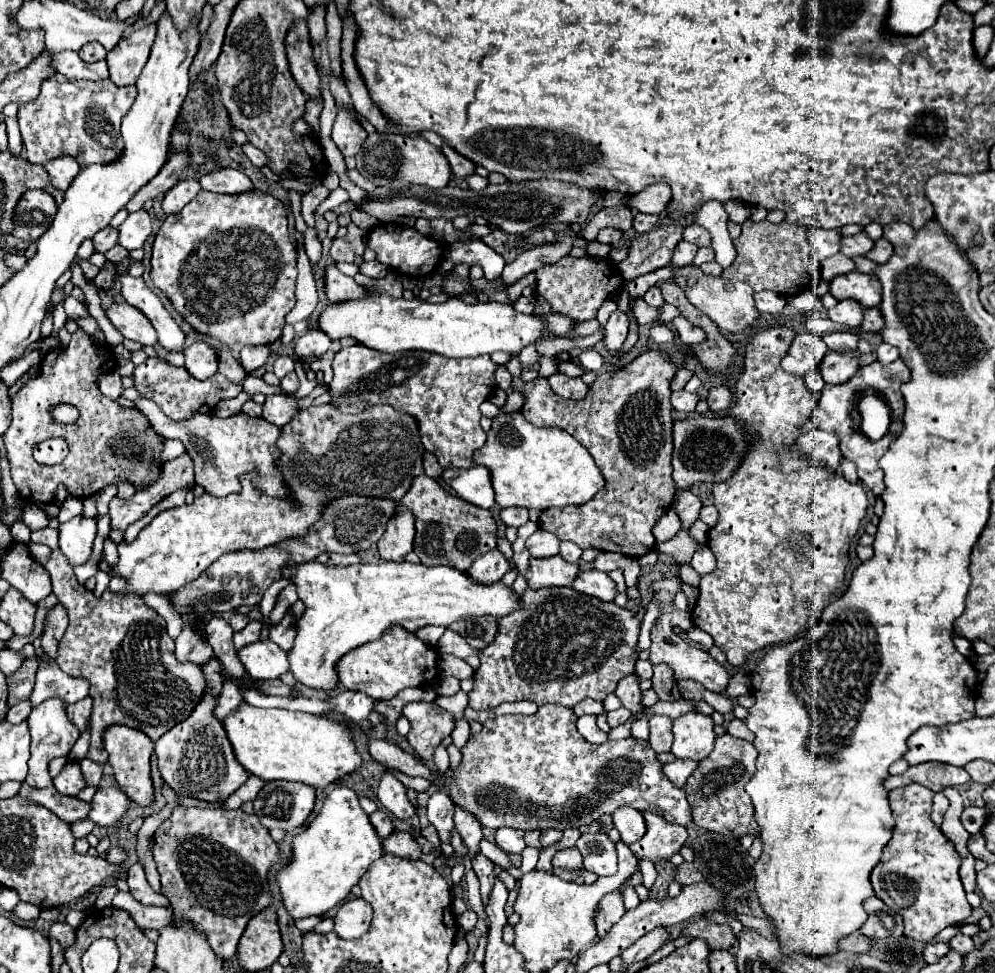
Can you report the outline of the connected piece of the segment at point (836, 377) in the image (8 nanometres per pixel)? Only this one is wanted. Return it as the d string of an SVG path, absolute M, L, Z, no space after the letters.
M826 352L818 370L826 384L842 384L856 374L858 356L852 356L852 352Z

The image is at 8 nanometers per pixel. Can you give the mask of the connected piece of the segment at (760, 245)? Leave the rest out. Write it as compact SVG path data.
M746 220L742 224L740 238L734 240L734 248L738 252L734 264L722 272L728 280L742 280L750 284L754 292L770 290L780 296L794 296L800 290L806 288L812 290L822 278L820 278L820 266L810 256L810 244L806 240L808 228L798 224L772 224L768 220L752 222Z

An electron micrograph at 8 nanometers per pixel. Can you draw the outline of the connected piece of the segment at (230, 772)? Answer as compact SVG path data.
M210 660L204 666L204 674L208 680L208 694L194 708L194 712L180 724L176 724L170 732L166 732L156 744L154 754L158 758L158 768L164 782L178 794L190 796L204 802L224 802L230 794L234 794L246 780L248 772L238 764L232 754L232 746L226 738L226 732L212 716L212 708L222 692L222 666L218 660Z

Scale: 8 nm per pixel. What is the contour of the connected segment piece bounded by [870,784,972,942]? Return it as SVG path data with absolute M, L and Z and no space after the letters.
M908 784L890 792L888 800L896 826L880 864L870 874L874 894L904 918L904 934L920 942L932 942L940 930L958 926L972 914L958 876L962 860L954 844L930 820L932 796L934 792L922 784Z

